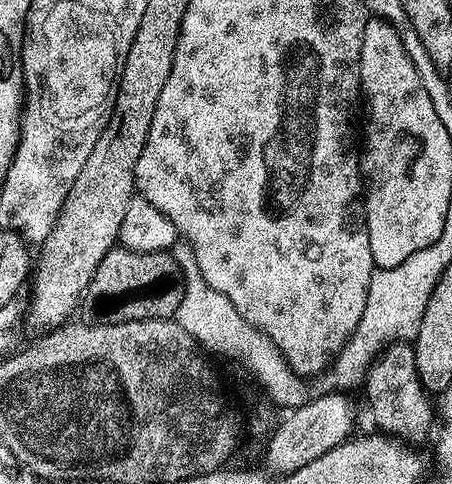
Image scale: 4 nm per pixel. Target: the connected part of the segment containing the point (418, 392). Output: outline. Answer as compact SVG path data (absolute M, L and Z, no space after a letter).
M405 341L391 343L375 359L366 375L365 390L372 418L377 425L375 427L381 433L412 446L422 443L430 432L433 433L436 408L429 391L425 389L419 378L414 347L411 343Z

